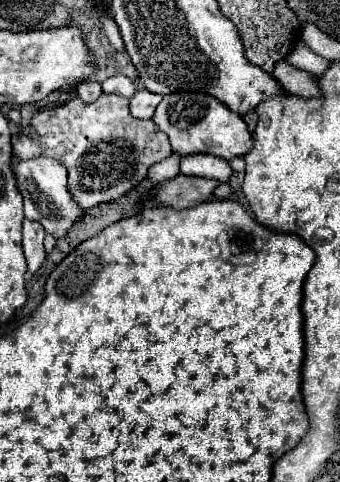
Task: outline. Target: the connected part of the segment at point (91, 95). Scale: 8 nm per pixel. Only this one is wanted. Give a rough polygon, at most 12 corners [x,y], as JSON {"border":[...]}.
{"border":[[99,82],[77,86],[81,102],[89,104],[101,96]]}

